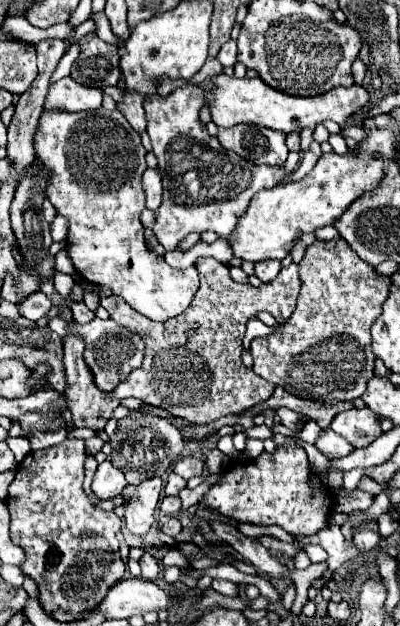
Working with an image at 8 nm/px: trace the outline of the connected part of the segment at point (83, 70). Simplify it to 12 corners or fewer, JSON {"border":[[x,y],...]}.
{"border":[[79,41],[75,81],[99,89],[121,79],[117,45]]}

